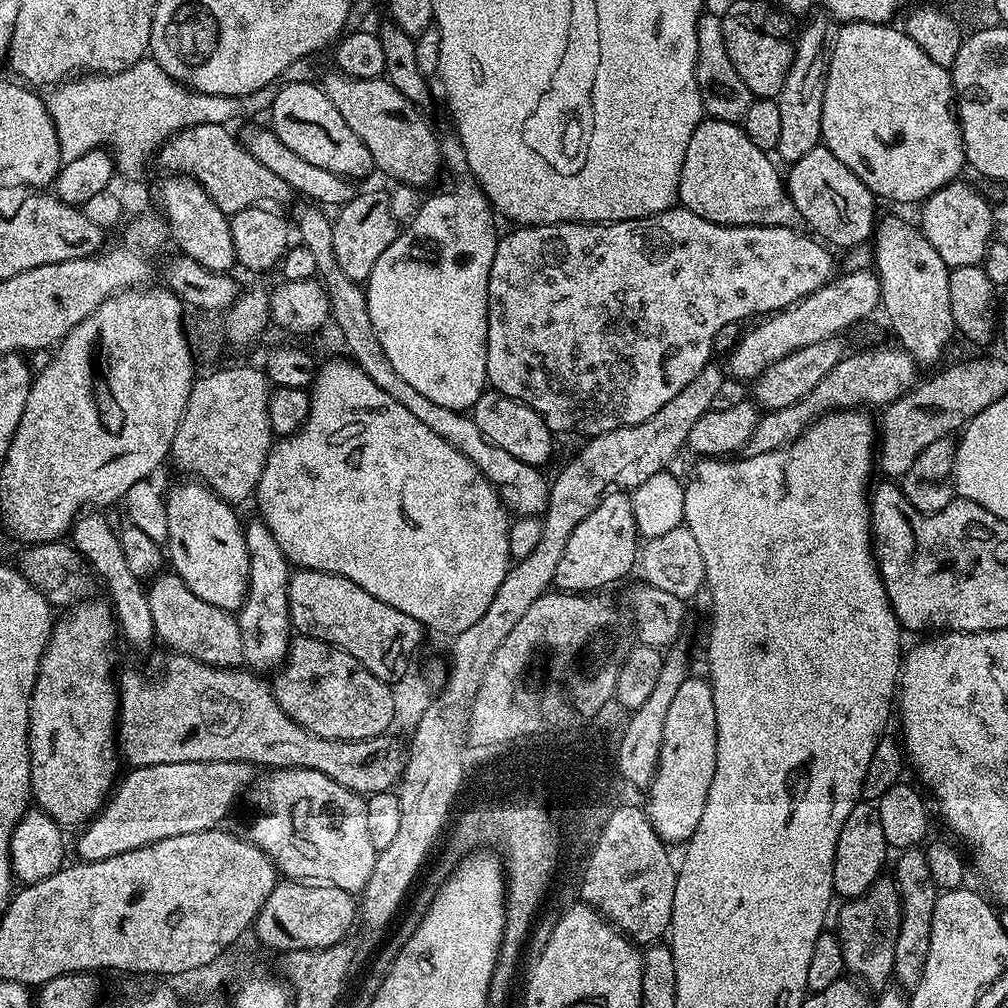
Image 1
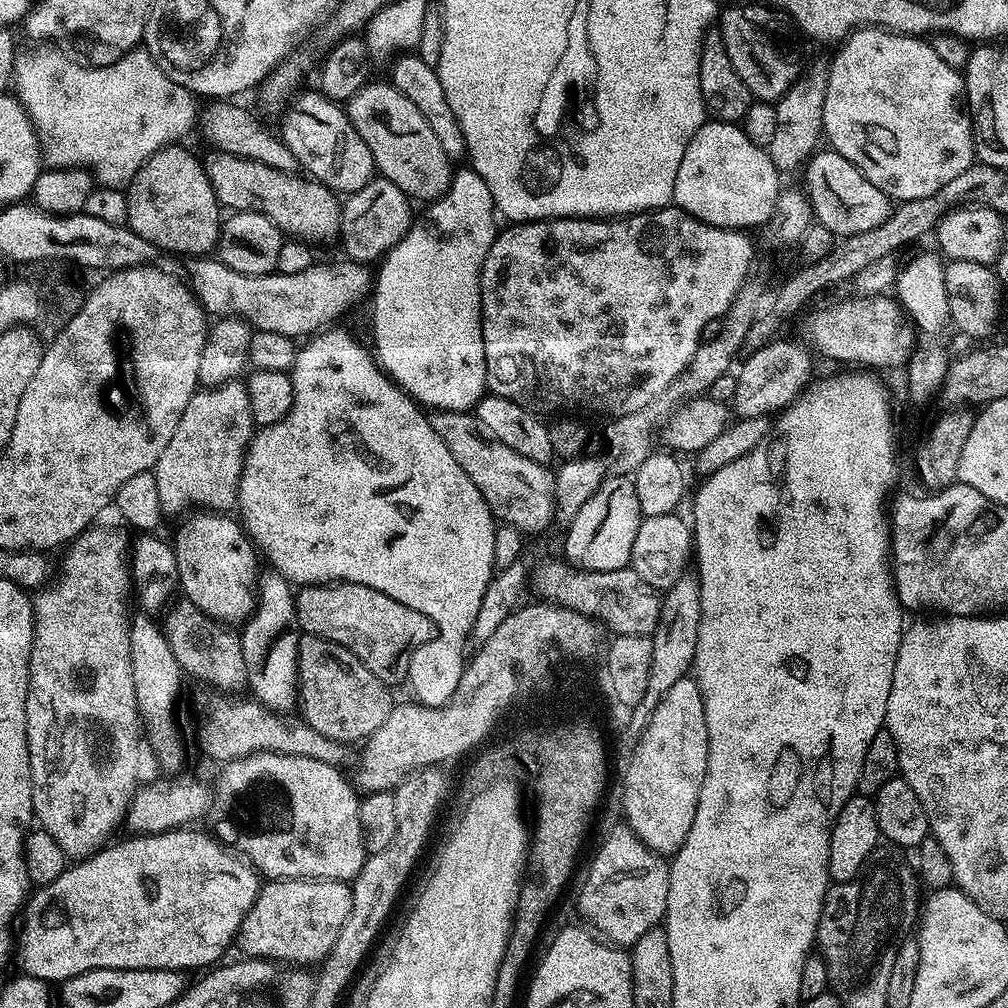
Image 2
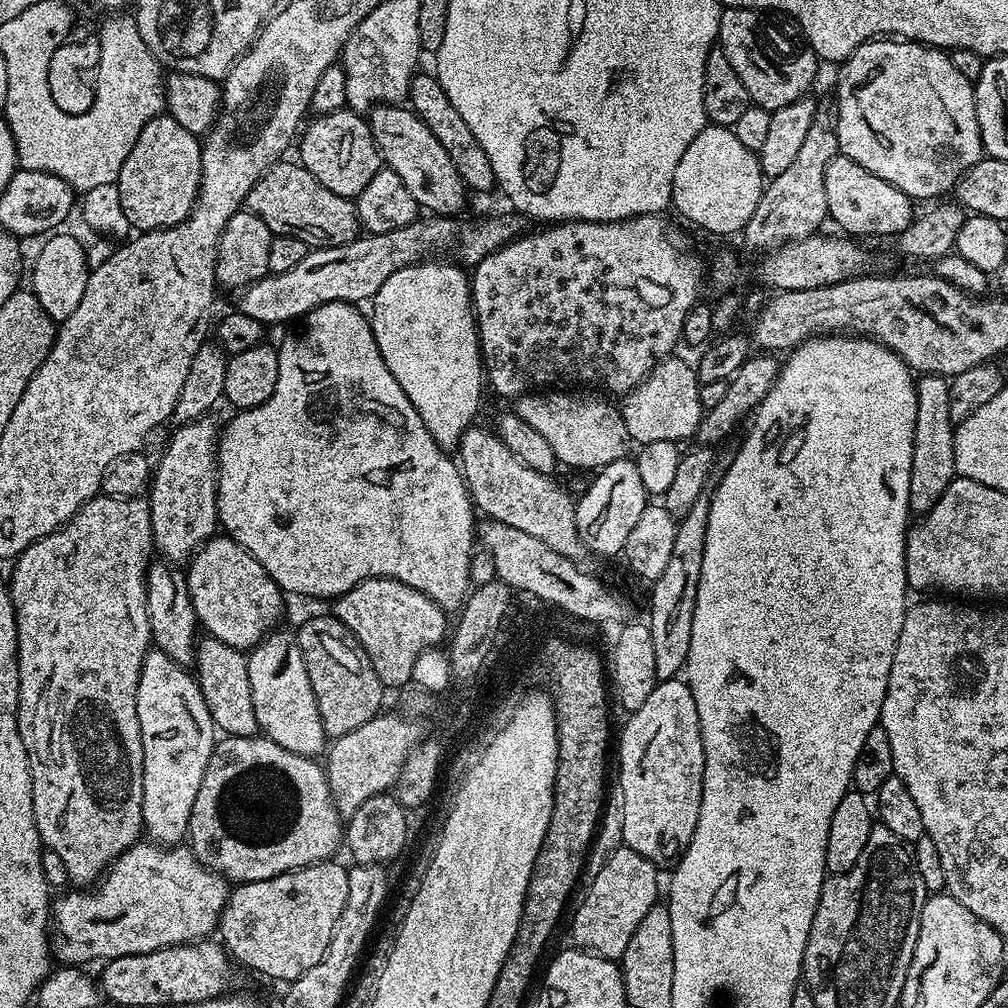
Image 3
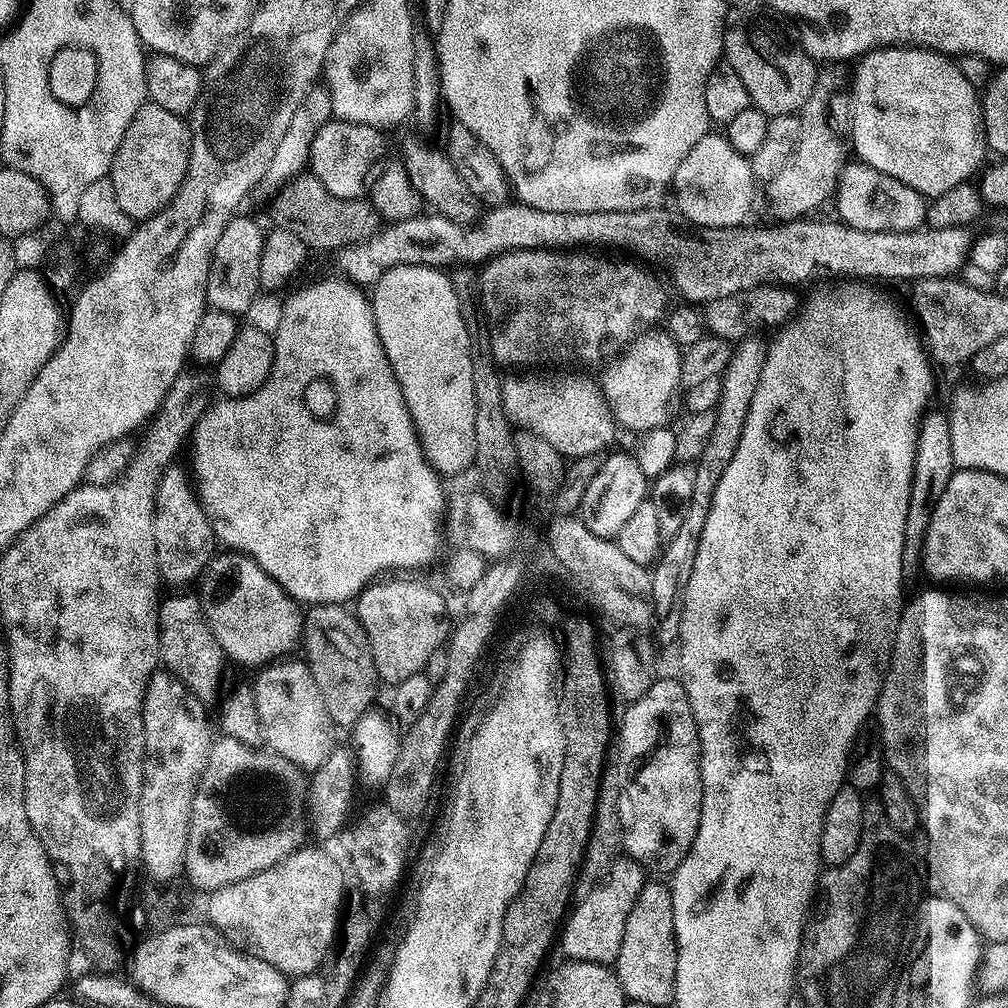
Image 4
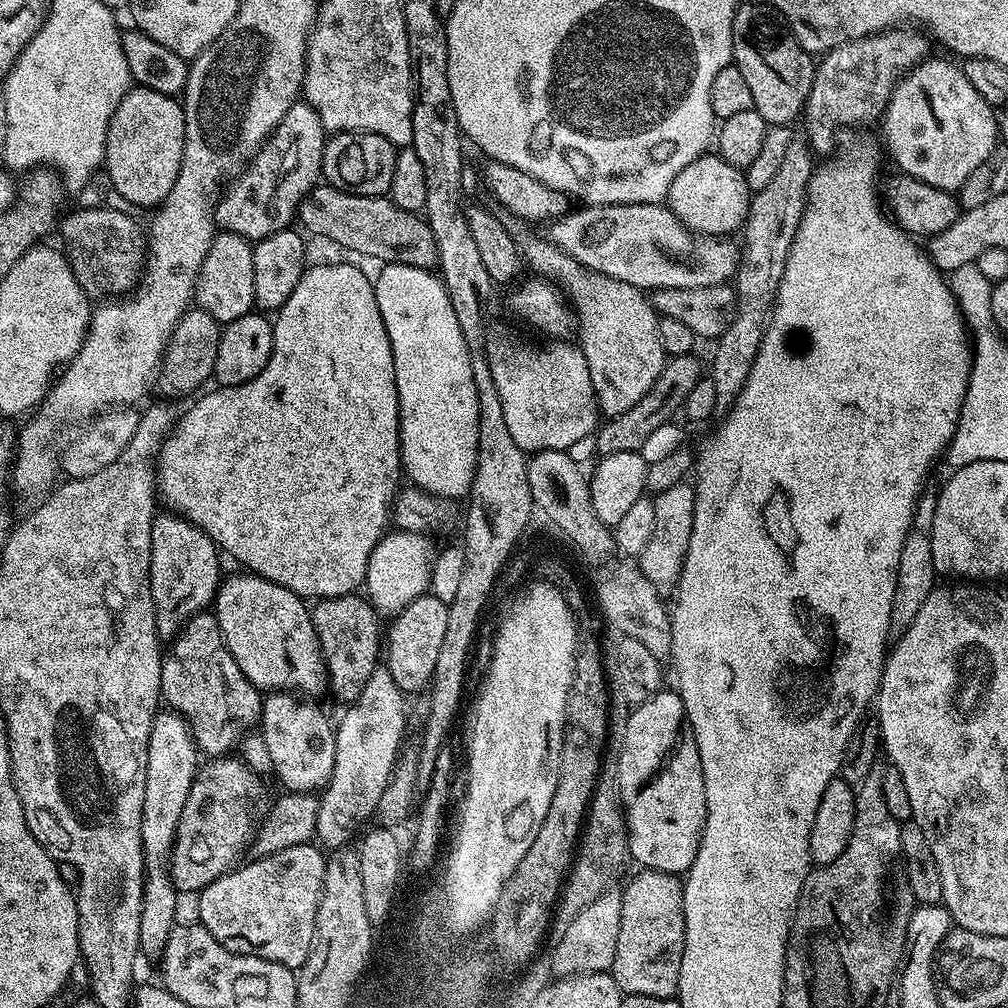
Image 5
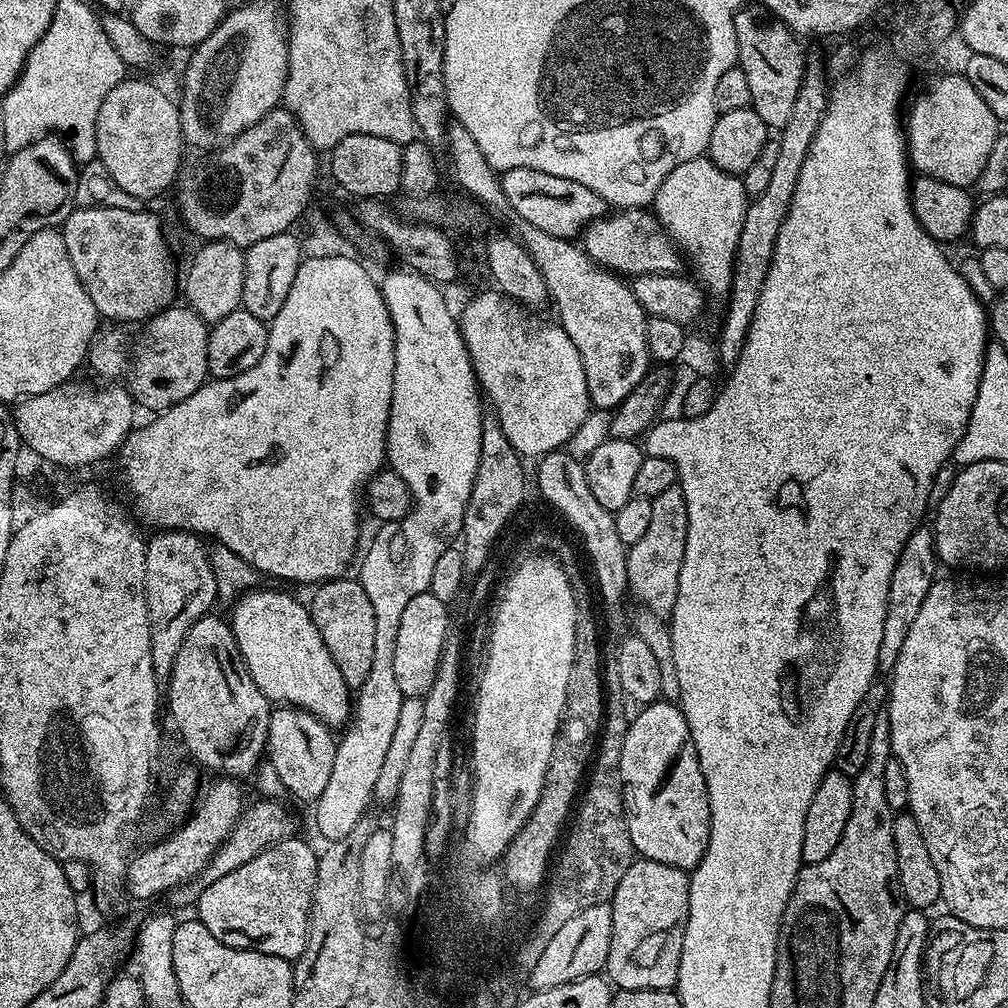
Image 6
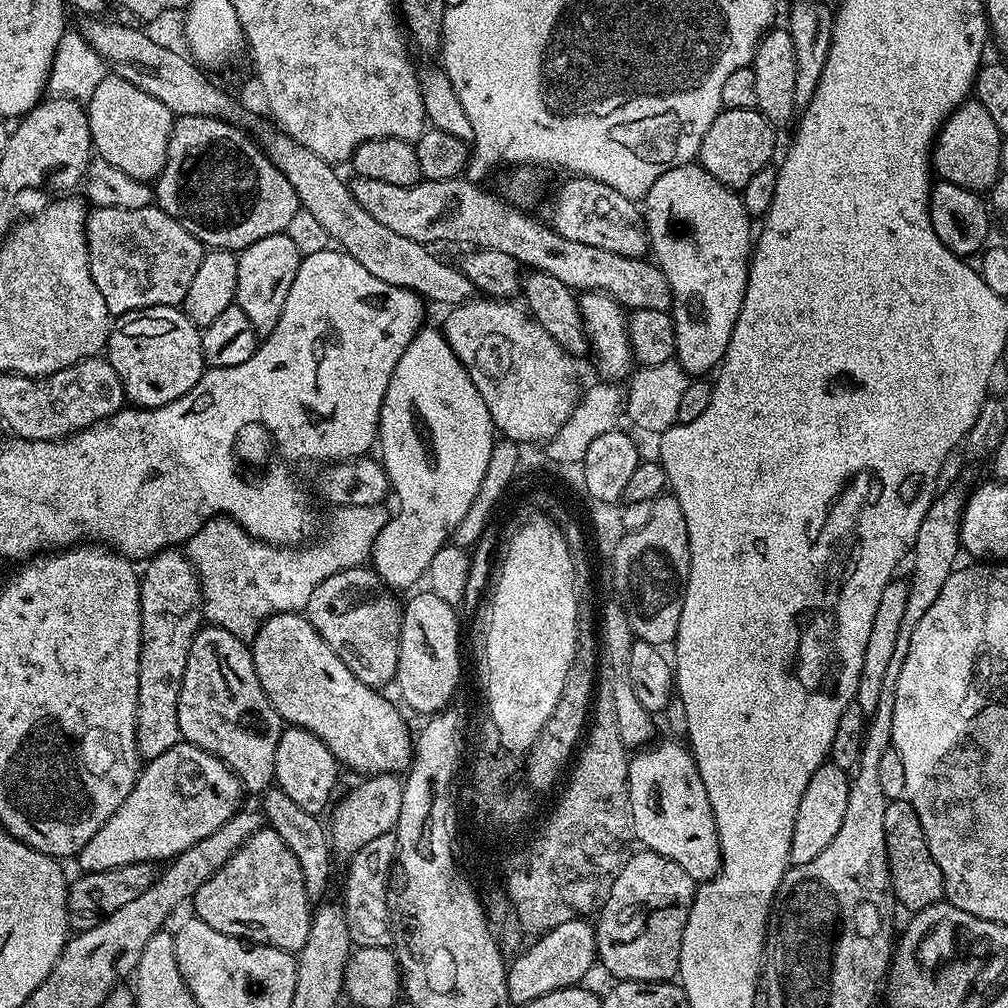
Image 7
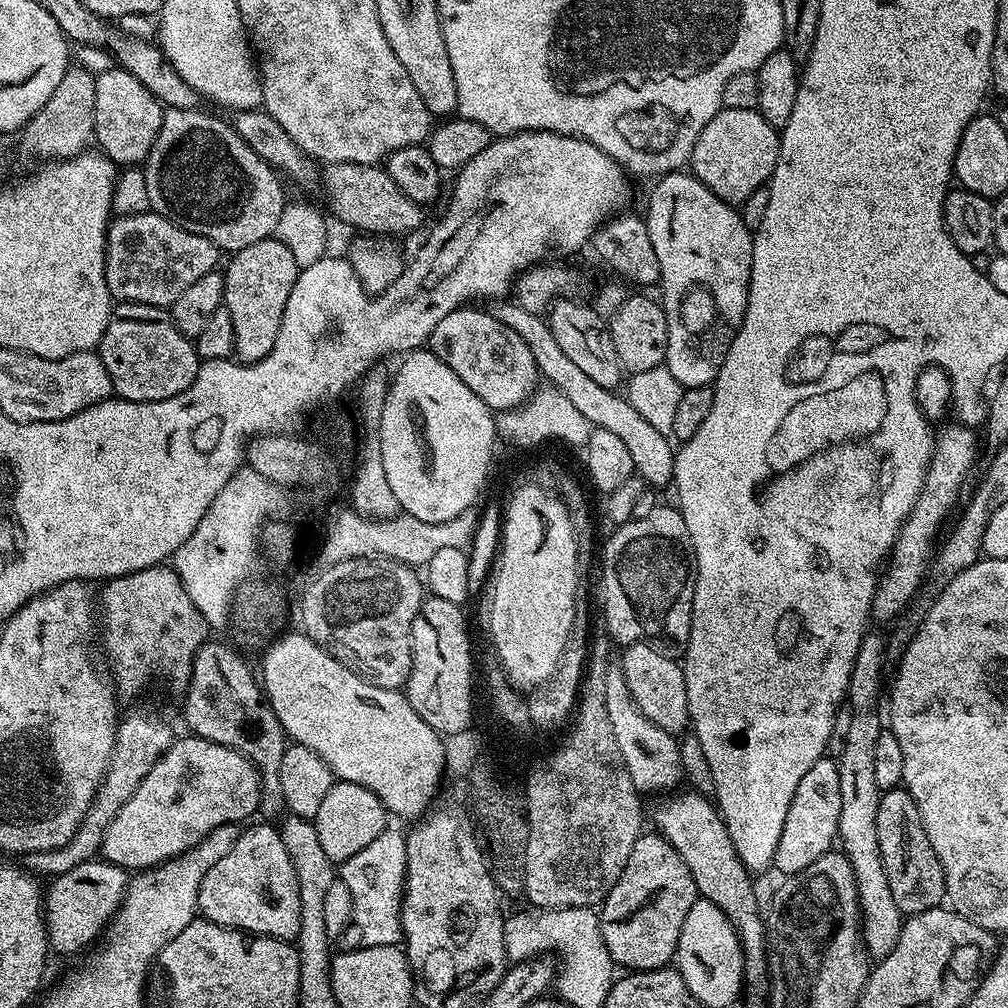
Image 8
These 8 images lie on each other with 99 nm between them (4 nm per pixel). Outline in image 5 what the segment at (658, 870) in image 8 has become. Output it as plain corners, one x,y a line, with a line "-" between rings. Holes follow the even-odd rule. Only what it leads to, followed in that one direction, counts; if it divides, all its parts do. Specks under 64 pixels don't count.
640,870
637,873
637,876
622,888
622,926
618,926
618,950
614,950
610,975
620,987
621,993
671,1000
682,988
684,885
679,875
670,872

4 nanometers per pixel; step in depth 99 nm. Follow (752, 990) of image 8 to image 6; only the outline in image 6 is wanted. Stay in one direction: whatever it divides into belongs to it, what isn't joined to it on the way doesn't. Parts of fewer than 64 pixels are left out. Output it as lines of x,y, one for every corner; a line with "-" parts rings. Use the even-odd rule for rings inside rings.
659,699
654,704
643,705
640,713
631,717
626,730
626,742
622,742
620,777
624,783
624,817
630,830
630,842
635,855
645,860
666,862
675,868
697,868
706,854
710,838
710,802
706,790
706,778
702,778
702,766
690,738
690,726
679,703
669,704

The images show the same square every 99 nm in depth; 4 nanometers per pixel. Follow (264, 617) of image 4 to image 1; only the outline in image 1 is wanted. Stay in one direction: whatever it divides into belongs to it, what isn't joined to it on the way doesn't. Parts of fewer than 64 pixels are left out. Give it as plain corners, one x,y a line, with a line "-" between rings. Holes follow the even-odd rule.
188,478
185,481
185,484
169,487
166,492
167,559
176,575
182,578
186,586
190,586
190,590
194,590
194,594
198,594
198,598
210,602
210,606
218,606
233,614
239,613
244,599
248,596
250,574
250,558
246,550
242,520
236,517
237,509
212,492
207,484
196,478

